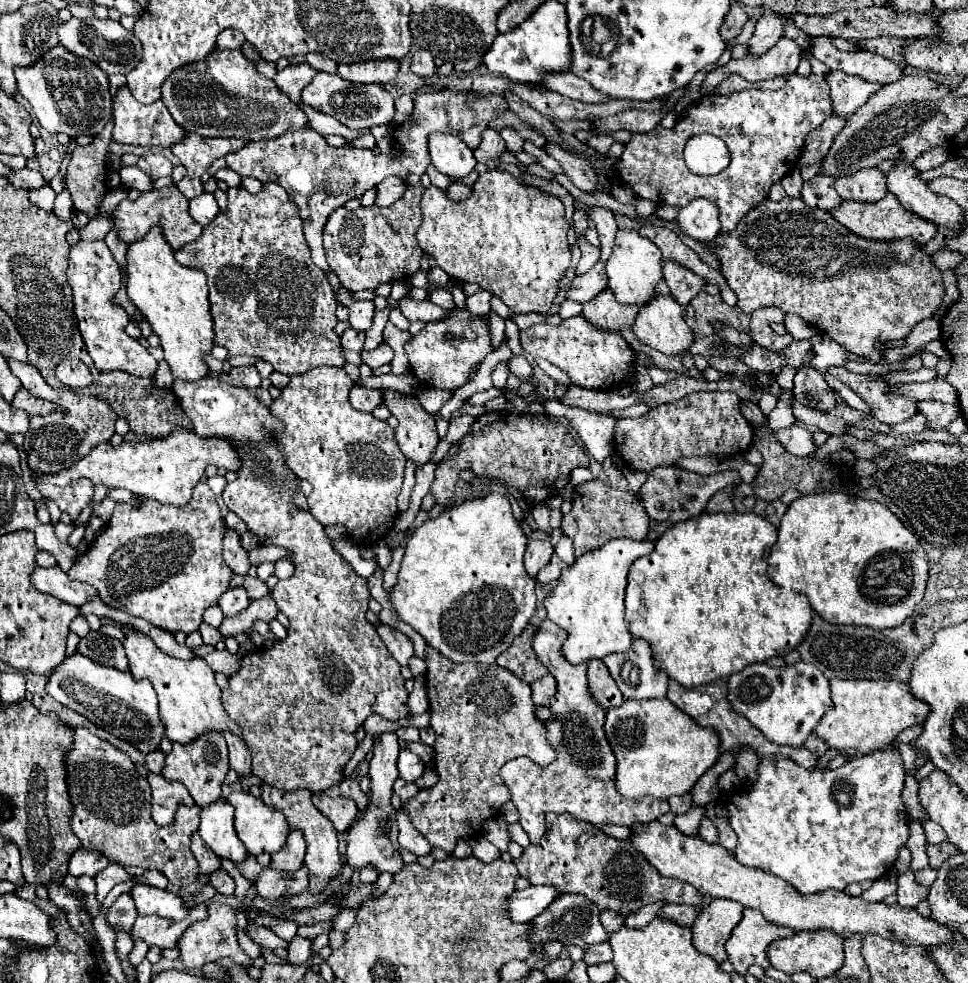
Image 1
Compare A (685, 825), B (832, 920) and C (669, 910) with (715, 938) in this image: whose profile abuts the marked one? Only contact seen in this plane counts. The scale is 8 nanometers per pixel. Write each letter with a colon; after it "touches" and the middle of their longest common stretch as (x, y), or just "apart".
A: apart
B: touches (730, 900)
C: touches (695, 918)

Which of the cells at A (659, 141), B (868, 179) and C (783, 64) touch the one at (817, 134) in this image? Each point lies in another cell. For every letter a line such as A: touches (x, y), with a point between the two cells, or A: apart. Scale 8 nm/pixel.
A: touches (806, 135)
B: apart
C: apart

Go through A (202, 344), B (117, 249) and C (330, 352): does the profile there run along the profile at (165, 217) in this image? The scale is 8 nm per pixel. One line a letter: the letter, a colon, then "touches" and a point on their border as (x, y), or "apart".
A: touches (162, 236)
B: touches (118, 237)
C: touches (192, 241)

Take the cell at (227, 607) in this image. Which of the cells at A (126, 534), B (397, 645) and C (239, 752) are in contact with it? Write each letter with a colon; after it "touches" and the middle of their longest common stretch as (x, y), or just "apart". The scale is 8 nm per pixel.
A: touches (220, 595)
B: apart
C: apart

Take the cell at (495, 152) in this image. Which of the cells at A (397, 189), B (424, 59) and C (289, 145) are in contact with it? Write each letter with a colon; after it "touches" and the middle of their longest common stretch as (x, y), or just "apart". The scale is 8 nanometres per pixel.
A: apart
B: apart
C: touches (481, 139)

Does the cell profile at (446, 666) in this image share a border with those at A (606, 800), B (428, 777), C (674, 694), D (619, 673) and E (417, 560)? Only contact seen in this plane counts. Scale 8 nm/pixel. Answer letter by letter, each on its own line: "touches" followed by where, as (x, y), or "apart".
A: touches (528, 758)
B: touches (435, 782)
C: apart
D: apart
E: touches (458, 662)

